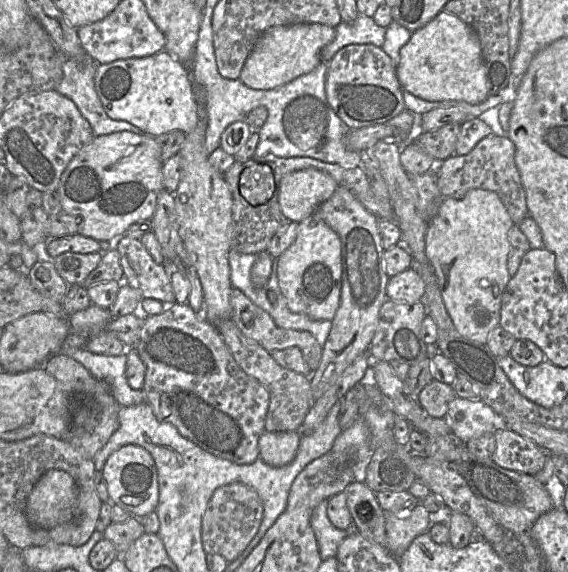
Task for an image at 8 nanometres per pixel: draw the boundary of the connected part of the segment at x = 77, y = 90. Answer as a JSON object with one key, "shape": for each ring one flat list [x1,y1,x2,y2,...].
{"shape":[[91,57,74,60,65,58,63,78,55,90,71,99,89,122,95,136,128,131,145,134,141,129,123,120,113,120,105,112,95,89,95,74,99,64]]}

